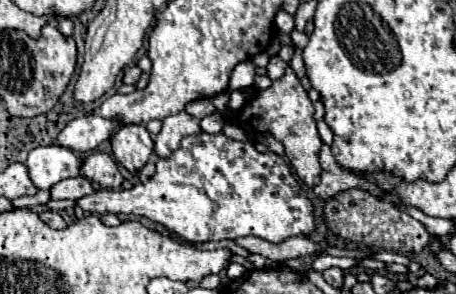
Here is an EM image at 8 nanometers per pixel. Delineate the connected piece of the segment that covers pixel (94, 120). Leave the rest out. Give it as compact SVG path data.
M84 115L70 121L56 137L54 145L72 151L92 151L118 129L116 121L106 121L98 115Z

